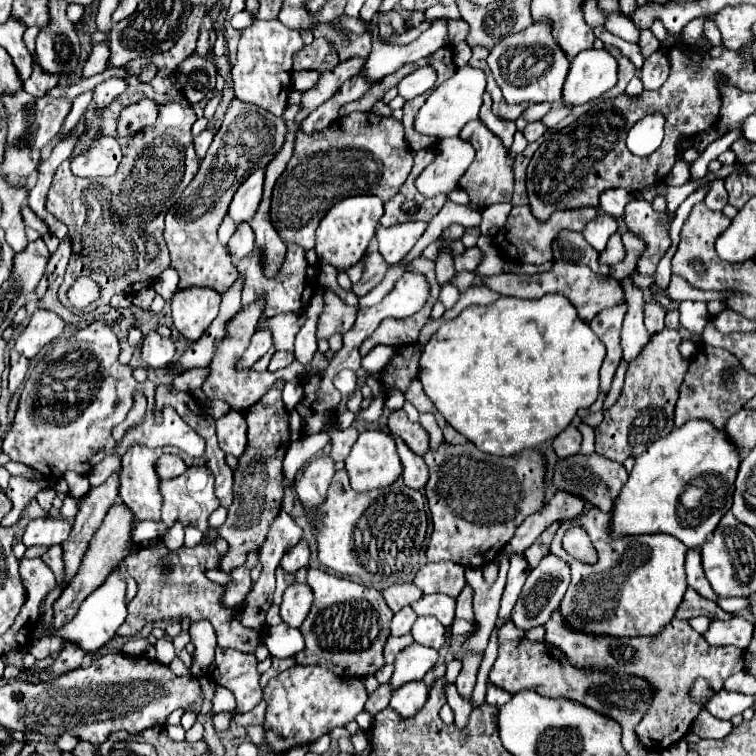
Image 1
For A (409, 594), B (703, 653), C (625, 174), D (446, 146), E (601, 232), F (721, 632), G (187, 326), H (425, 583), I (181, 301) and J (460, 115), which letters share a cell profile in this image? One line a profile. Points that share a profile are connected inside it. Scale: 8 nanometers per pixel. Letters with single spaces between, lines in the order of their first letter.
A
B
C
D
E
F
G I
H
J

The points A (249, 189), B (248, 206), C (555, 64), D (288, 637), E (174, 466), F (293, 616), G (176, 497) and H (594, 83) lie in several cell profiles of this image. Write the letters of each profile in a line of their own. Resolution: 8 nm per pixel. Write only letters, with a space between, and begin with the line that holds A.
A B
C
D
E
F
G
H

